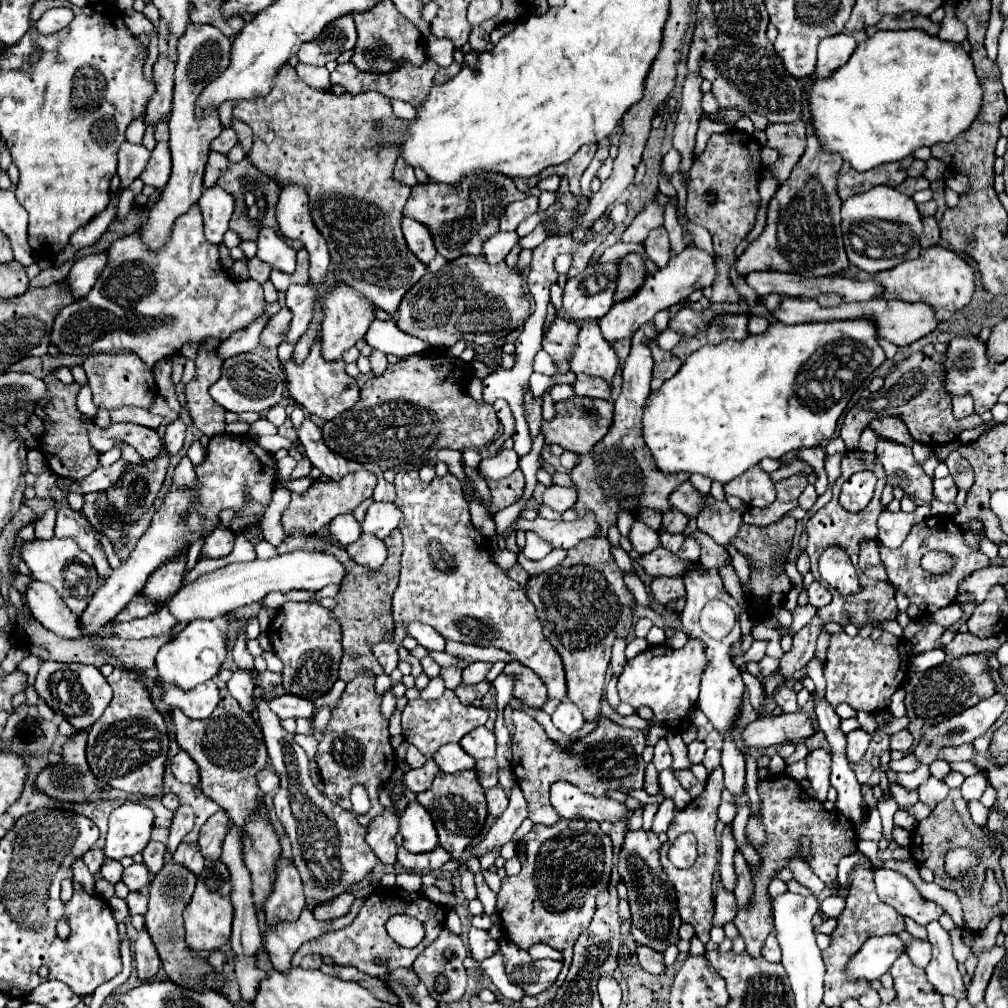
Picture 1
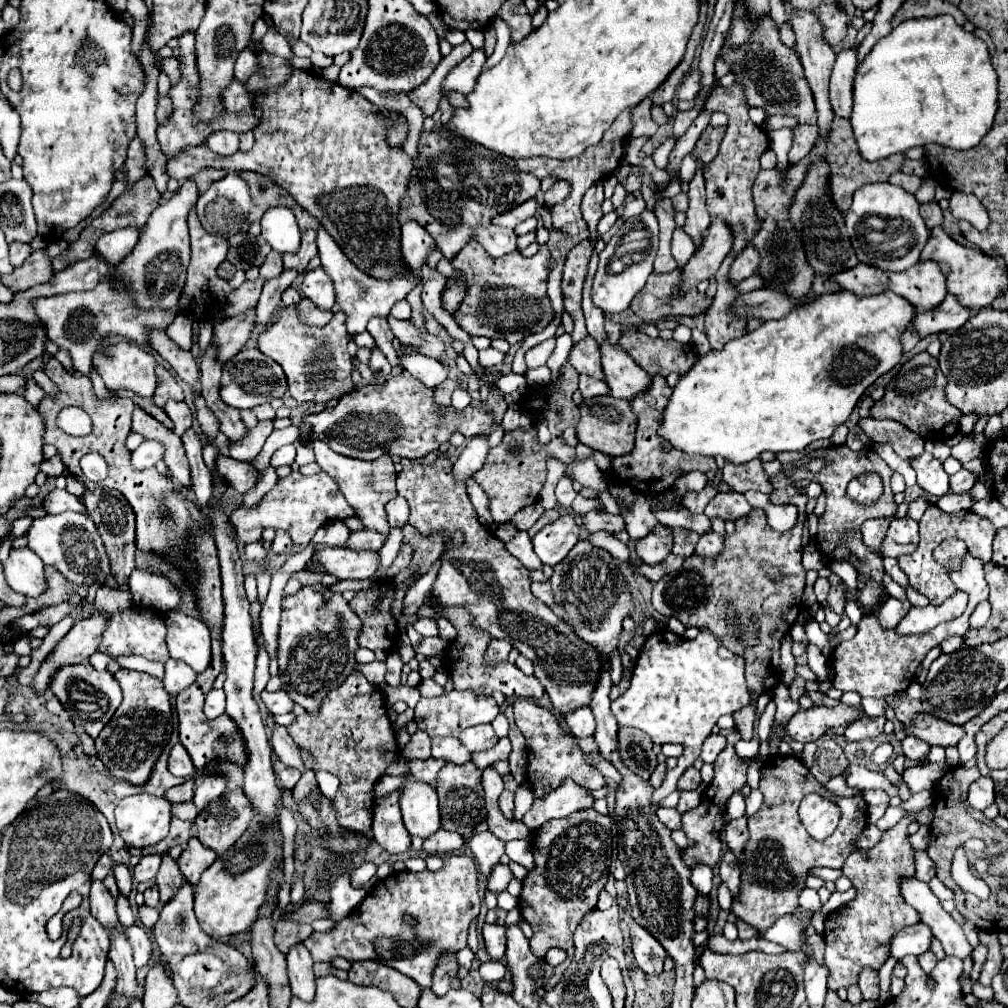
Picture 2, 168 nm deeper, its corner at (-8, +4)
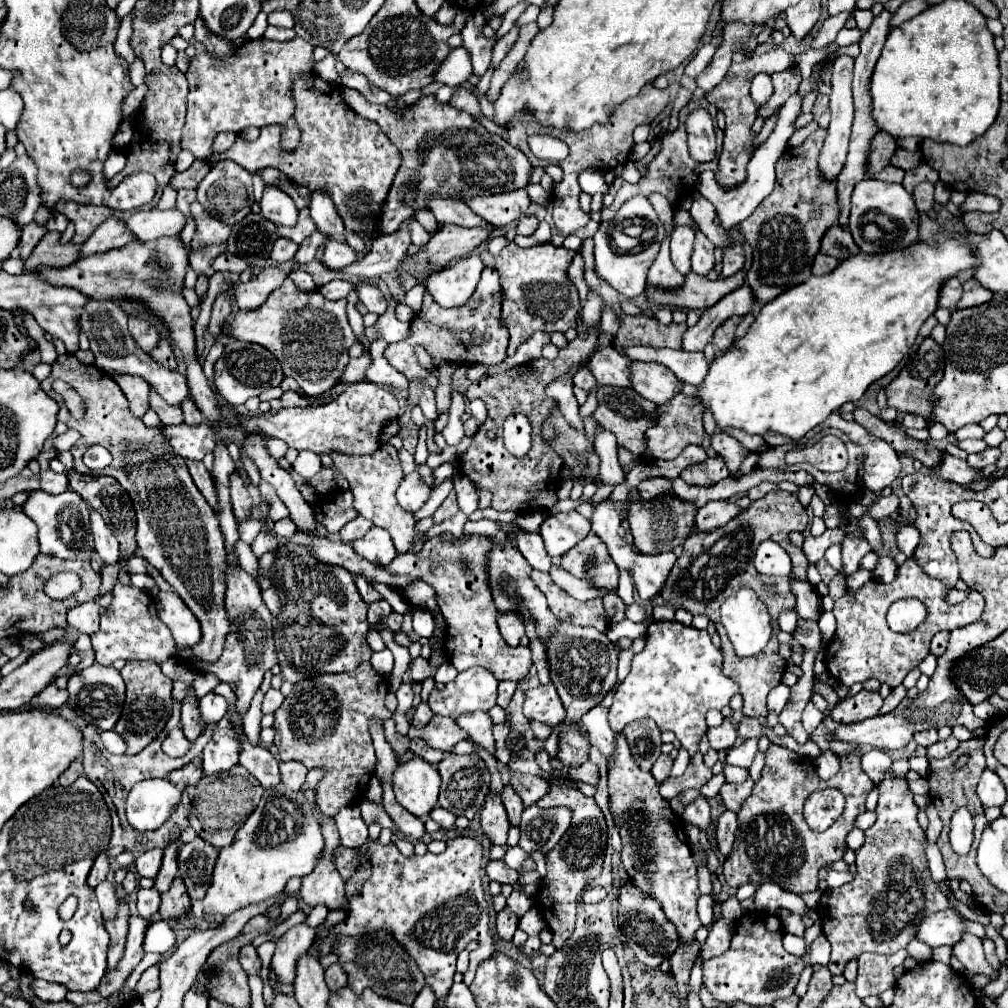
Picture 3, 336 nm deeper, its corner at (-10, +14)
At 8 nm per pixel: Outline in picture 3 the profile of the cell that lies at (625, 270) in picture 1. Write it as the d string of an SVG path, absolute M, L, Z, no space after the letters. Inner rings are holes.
M739 270L737 274L729 278L717 278L717 280L707 280L705 276L697 276L689 272L685 276L685 284L681 290L675 292L665 292L657 288L647 288L647 296L651 298L653 304L671 304L671 306L713 306L719 302L725 294L737 290L739 286L745 284L745 270Z

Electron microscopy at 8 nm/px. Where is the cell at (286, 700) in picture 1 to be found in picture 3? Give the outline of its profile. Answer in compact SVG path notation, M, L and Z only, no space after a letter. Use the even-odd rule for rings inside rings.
M269 690L267 694L265 694L265 698L263 698L263 704L261 704L261 712L263 714L273 714L279 706L281 706L281 702L283 702L283 694L279 692L279 690Z

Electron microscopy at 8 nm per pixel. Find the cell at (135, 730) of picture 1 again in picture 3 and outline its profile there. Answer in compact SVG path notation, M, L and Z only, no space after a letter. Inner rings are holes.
M143 660L127 662L125 668L121 670L121 676L127 684L127 700L123 706L123 714L113 730L123 734L123 738L127 740L127 754L137 754L149 742L153 742L153 738L157 738L157 734L165 728L173 706L173 698L171 698L173 682L161 672L159 664L143 662Z

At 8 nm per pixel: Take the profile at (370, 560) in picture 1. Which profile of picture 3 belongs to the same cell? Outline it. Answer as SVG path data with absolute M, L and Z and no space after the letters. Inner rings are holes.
M357 516L355 520L351 520L349 524L345 524L345 526L341 528L341 532L339 532L339 536L341 536L341 542L345 542L345 544L351 544L351 542L359 540L361 536L365 536L365 532L367 532L371 526L373 526L373 524L371 524L369 520L365 520L365 518Z

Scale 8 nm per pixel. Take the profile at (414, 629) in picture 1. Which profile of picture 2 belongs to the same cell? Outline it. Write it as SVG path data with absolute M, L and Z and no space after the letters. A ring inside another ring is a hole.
M419 618L413 628L421 634L421 636L439 636L439 628L437 628L437 622L431 620L431 618Z

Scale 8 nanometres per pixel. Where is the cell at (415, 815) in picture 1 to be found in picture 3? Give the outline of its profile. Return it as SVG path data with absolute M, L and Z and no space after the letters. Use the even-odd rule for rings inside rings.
M413 756L411 760L397 764L391 784L397 802L413 816L425 818L437 804L441 776L435 766L419 756Z

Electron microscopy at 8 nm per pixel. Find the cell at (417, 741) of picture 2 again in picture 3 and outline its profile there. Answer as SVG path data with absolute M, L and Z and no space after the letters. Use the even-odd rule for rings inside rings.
M421 702L421 704L417 706L415 718L413 718L413 726L417 726L417 728L423 728L423 726L429 722L429 718L431 718L431 716L433 716L433 712L431 712L429 704L427 704L427 702Z

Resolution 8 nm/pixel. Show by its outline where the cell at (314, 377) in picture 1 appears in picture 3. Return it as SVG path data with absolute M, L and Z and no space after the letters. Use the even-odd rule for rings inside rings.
M291 278L269 294L257 310L239 310L231 314L221 332L241 342L255 342L265 346L281 362L285 376L299 382L307 396L319 396L337 386L347 362L349 348L357 340L347 322L347 300L327 300L317 290L303 292Z

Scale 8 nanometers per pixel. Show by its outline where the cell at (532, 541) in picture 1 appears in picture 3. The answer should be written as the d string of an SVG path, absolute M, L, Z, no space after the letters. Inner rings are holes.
M571 510L567 514L553 514L541 526L541 536L549 556L563 556L567 550L577 546L591 530L591 522L579 512Z

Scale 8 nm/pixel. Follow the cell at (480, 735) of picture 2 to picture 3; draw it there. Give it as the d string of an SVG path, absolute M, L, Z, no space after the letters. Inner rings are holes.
M471 712L471 714L461 714L457 718L457 724L469 734L471 740L475 740L477 744L481 744L483 748L487 748L491 754L495 752L493 744L493 722L491 716L487 712Z

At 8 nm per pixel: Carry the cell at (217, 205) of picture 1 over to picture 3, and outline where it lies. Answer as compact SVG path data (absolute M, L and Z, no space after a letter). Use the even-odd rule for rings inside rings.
M221 160L209 170L209 174L199 184L197 200L211 214L225 218L225 222L229 224L237 224L251 212L251 174L231 160Z

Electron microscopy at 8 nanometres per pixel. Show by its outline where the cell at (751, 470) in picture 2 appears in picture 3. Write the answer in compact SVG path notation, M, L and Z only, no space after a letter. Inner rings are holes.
M715 430L713 438L711 438L711 446L717 454L721 454L725 458L725 464L729 468L729 472L737 472L741 462L749 456L749 450L745 450L735 438Z

